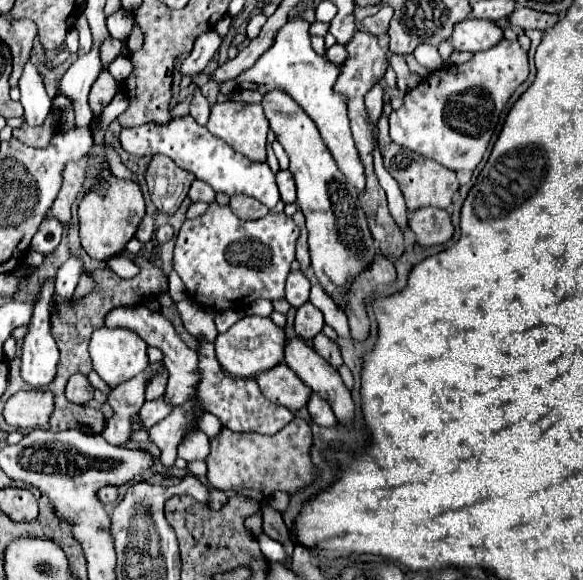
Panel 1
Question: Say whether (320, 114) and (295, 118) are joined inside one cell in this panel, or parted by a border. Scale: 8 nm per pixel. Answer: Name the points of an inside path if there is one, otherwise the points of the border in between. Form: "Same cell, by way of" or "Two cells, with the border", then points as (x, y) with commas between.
Two cells, with the border (265, 93), (280, 88), (283, 89), (283, 92), (290, 95), (304, 109), (307, 116), (314, 121), (322, 141), (331, 153)

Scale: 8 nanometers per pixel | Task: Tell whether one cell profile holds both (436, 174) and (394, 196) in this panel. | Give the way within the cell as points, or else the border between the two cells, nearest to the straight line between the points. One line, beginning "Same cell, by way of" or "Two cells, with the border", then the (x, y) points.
Two cells, with the border (377, 146), (380, 150), (386, 171), (388, 171), (388, 173), (391, 173), (391, 176), (398, 182), (400, 191), (404, 196), (405, 204), (409, 212)

